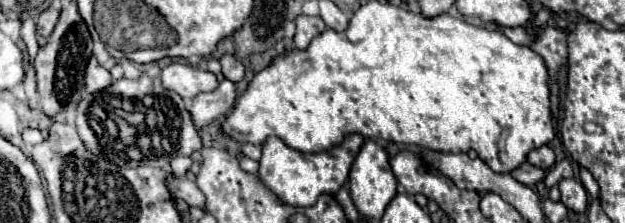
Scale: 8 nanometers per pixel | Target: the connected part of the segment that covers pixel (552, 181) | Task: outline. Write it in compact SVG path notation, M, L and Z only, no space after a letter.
M562 160L562 162L558 162L550 172L548 172L548 176L544 178L544 184L546 184L546 188L552 188L552 186L556 186L556 182L560 182L560 178L572 178L574 175L572 165L569 160Z

